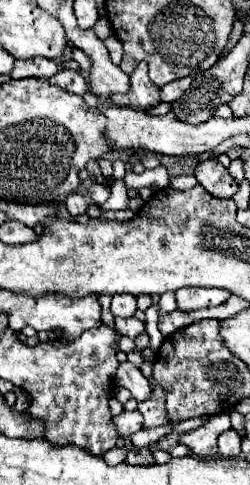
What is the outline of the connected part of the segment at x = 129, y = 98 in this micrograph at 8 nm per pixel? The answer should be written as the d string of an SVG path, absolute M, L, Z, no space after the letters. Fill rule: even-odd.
M140 63L136 71L130 75L132 89L124 95L112 95L112 103L118 107L132 107L132 109L150 109L160 103L160 89L150 81L146 63Z

